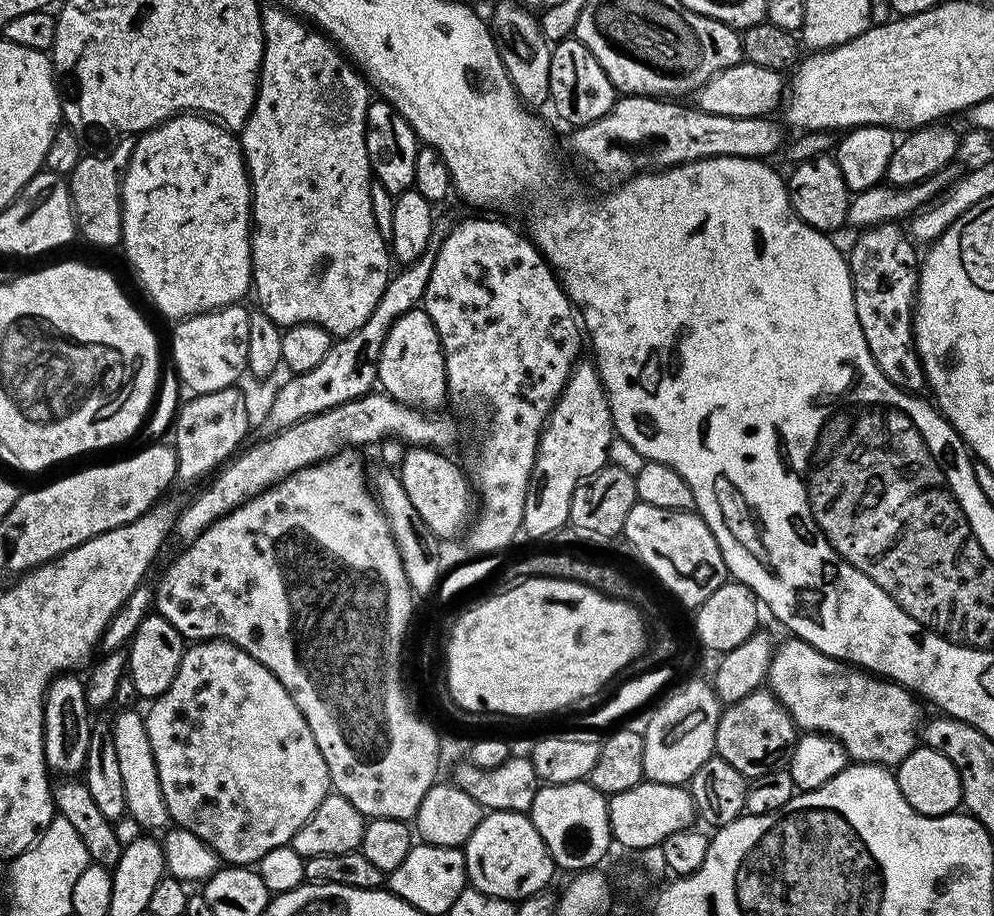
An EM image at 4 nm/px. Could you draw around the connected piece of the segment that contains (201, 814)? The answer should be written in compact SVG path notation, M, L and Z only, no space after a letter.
M205 640L185 647L184 657L178 666L178 674L174 674L174 682L160 696L151 701L152 709L144 716L146 734L150 738L150 750L154 754L154 762L158 770L158 778L162 786L164 801L169 810L178 819L179 827L190 830L198 838L202 838L212 848L216 849L221 861L232 866L252 866L270 850L291 845L294 834L302 830L302 826L322 806L322 802L330 795L332 779L326 770L326 758L322 758L322 750L318 750L318 742L314 742L314 734L310 734L310 726L306 726L306 718L302 718L302 710L294 706L294 698L274 678L262 662L250 658L246 650L234 646L229 640Z

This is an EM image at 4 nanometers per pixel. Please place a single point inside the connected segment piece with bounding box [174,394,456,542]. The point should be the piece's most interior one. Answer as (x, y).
(371, 419)

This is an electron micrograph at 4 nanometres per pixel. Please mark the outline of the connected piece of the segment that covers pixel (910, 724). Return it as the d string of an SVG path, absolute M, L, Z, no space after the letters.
M788 638L788 641L781 648L779 645L773 651L772 661L768 667L766 684L772 695L779 700L780 705L791 714L792 721L796 724L797 729L803 730L804 732L823 732L825 736L832 736L836 740L841 740L844 744L844 749L848 751L849 757L861 765L878 764L881 766L895 766L903 762L918 747L918 737L922 732L922 719L920 720L920 707L922 707L922 704L913 693L909 692L907 688L903 688L901 684L895 684L893 680L885 680L871 672L864 671L862 668L845 664L842 660L830 658L826 654L814 650L814 646L810 646L805 640Z

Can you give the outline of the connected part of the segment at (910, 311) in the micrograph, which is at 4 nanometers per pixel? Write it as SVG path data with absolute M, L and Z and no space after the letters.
M896 222L875 224L859 233L847 253L848 269L854 286L854 310L858 310L858 326L866 334L866 346L878 362L878 370L903 392L925 391L924 367L912 334L916 306L916 281L921 257L909 233Z

